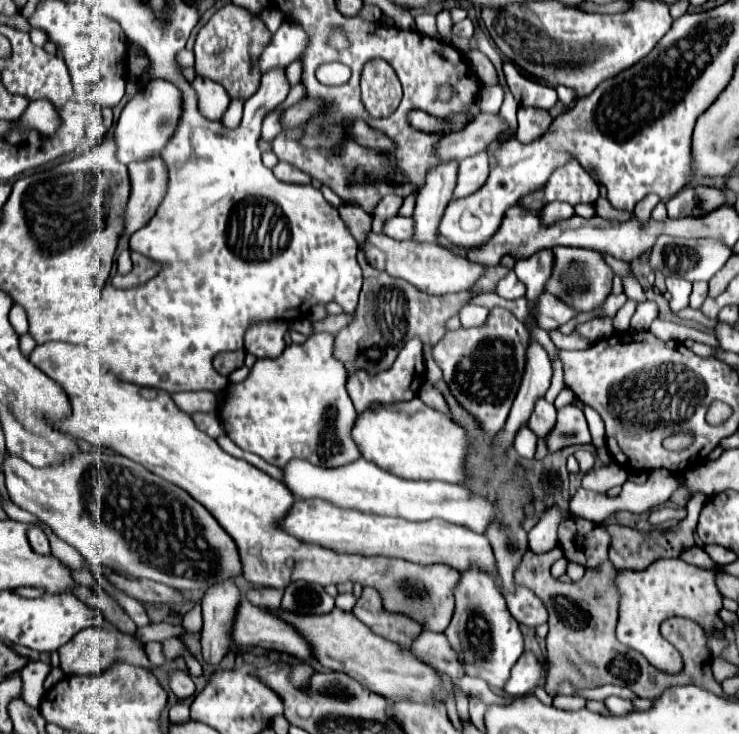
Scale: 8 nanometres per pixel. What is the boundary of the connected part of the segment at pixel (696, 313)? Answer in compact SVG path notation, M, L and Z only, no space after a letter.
M687 307L677 312L677 315L680 319L697 322L703 325L704 327L712 330L715 329L716 325L719 322L718 319L710 319L705 315L703 315L703 313L700 310L694 310L691 309L690 307Z

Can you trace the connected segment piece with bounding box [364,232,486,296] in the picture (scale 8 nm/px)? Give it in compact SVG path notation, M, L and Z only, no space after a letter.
M370 232L366 244L366 258L372 262L374 268L410 282L420 292L426 294L454 294L454 292L470 292L470 288L480 280L480 276L486 272L484 264L470 262L466 256L438 244L426 244L426 242L412 242L412 240L392 240L386 234L374 234Z

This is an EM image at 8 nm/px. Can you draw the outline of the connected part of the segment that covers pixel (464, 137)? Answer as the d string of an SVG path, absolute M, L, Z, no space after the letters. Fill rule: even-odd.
M478 114L462 132L452 132L438 144L438 154L446 160L464 160L476 152L484 152L490 142L506 128L498 114Z

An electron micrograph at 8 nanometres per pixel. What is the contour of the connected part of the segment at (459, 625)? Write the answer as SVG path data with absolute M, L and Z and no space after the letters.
M478 570L462 572L462 580L454 590L456 610L450 626L444 630L450 646L458 652L466 676L482 678L490 688L502 690L510 678L510 670L524 652L524 640L518 622L506 608L506 600L498 592L494 580Z

